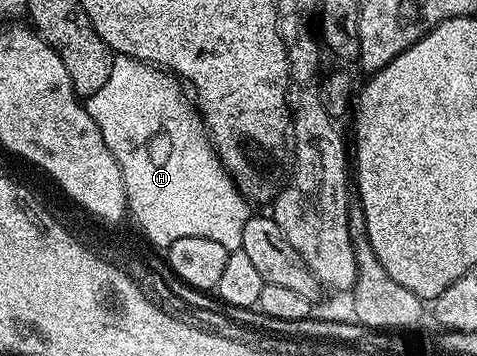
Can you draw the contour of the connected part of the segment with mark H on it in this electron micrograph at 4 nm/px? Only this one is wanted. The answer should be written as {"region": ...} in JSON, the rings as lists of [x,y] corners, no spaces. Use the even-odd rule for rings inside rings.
{"region":[[[116,55],[112,61],[110,77],[106,77],[106,85],[102,85],[102,89],[98,89],[98,93],[87,96],[86,106],[90,117],[94,117],[98,129],[102,133],[102,141],[106,141],[114,161],[118,161],[124,188],[128,194],[128,209],[132,211],[135,226],[144,230],[145,237],[154,246],[160,247],[160,249],[167,249],[174,241],[178,241],[178,237],[206,237],[210,241],[218,241],[218,245],[225,247],[228,252],[240,250],[242,229],[246,229],[246,221],[250,214],[250,204],[241,195],[240,190],[236,188],[236,184],[232,182],[231,175],[229,175],[228,170],[216,155],[216,150],[212,148],[212,140],[209,139],[208,132],[204,130],[204,121],[200,117],[200,112],[196,110],[196,104],[190,98],[189,92],[182,86],[181,80],[169,72],[153,67],[151,63],[142,62],[141,59],[132,59],[128,55]]]}

